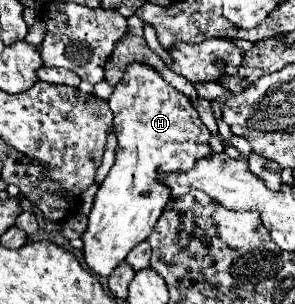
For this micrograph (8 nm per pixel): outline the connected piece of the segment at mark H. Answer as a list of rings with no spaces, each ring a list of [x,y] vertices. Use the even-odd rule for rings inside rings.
[[[127,64],[123,78],[109,98],[109,106],[115,114],[115,164],[99,186],[89,214],[89,226],[81,236],[85,242],[85,262],[101,276],[109,276],[127,258],[131,248],[147,240],[155,228],[171,198],[171,188],[159,176],[167,172],[189,172],[203,156],[211,156],[213,152],[209,146],[211,132],[203,126],[191,100],[177,88],[171,88],[149,64]]]

